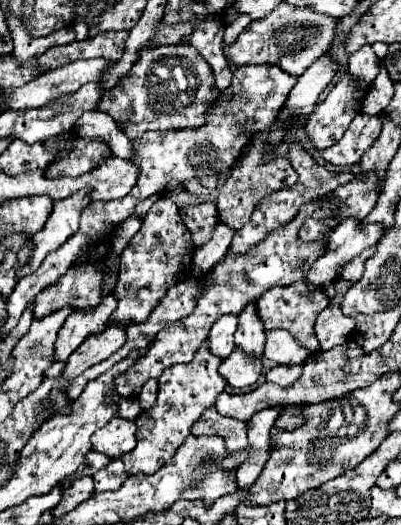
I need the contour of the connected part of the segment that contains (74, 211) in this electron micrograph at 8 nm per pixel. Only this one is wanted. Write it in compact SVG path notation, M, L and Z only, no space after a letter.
M75 192L75 196L55 202L45 228L31 238L35 240L35 252L31 254L31 260L25 264L25 268L19 270L19 278L35 272L35 268L39 268L49 252L63 246L79 230L79 216L83 208L87 208L87 204L91 204L87 192Z

